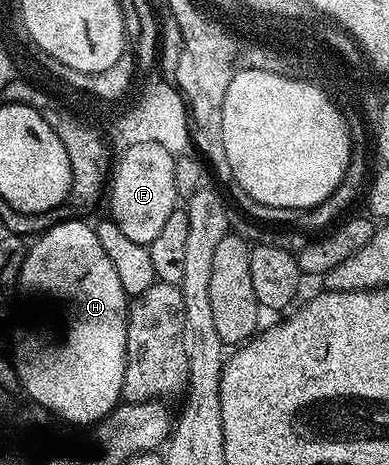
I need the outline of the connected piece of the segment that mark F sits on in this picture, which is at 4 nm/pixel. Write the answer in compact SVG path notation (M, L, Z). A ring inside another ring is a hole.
M153 140L128 147L124 150L122 161L118 163L120 169L116 174L116 181L108 189L109 217L130 239L136 240L136 244L149 246L152 240L156 240L160 228L164 228L168 216L172 216L179 205L174 159L167 148Z

